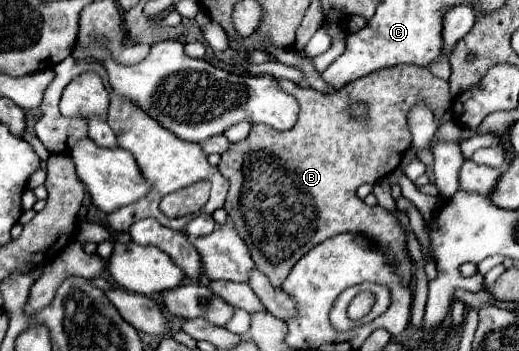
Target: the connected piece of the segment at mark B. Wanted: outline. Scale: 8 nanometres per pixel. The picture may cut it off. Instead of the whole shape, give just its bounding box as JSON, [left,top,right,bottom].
[219,63,451,287]

